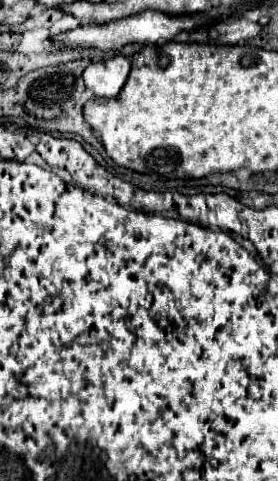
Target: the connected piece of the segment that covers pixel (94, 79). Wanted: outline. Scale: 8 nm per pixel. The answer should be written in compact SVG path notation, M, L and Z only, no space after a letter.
M113 56L103 62L93 62L85 68L83 80L85 86L95 94L103 98L117 96L119 90L123 88L127 76L131 70L131 60L127 56Z

